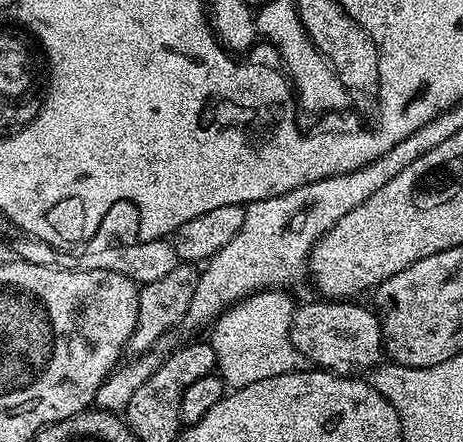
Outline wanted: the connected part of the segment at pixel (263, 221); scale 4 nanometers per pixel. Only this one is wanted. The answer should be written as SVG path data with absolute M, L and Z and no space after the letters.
M371 163L368 167L362 167L344 175L334 175L328 179L313 181L309 185L301 185L289 193L269 197L265 201L253 201L246 204L245 225L241 225L237 237L233 237L233 241L229 241L225 249L221 249L211 259L206 260L205 266L200 270L197 293L193 293L193 301L187 310L186 322L192 323L195 327L205 326L206 328L214 324L215 320L232 305L246 300L247 296L254 295L257 291L286 288L286 283L293 282L302 271L304 274L308 270L315 242L329 229L333 229L333 225L337 225L337 221L341 221L345 213L357 209L361 201L377 193L381 182L379 169L381 169L379 163Z

